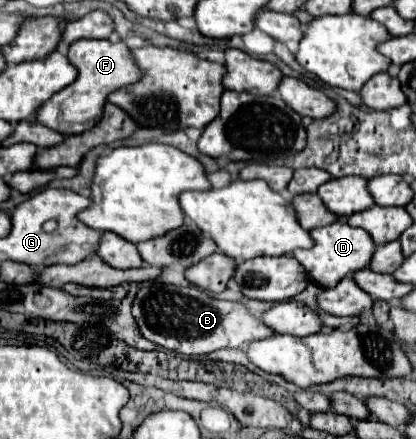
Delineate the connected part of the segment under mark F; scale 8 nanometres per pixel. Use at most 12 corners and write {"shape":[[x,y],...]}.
{"shape":[[78,39],[74,83],[36,121],[62,135],[88,131],[108,93],[140,79],[124,43]]}

